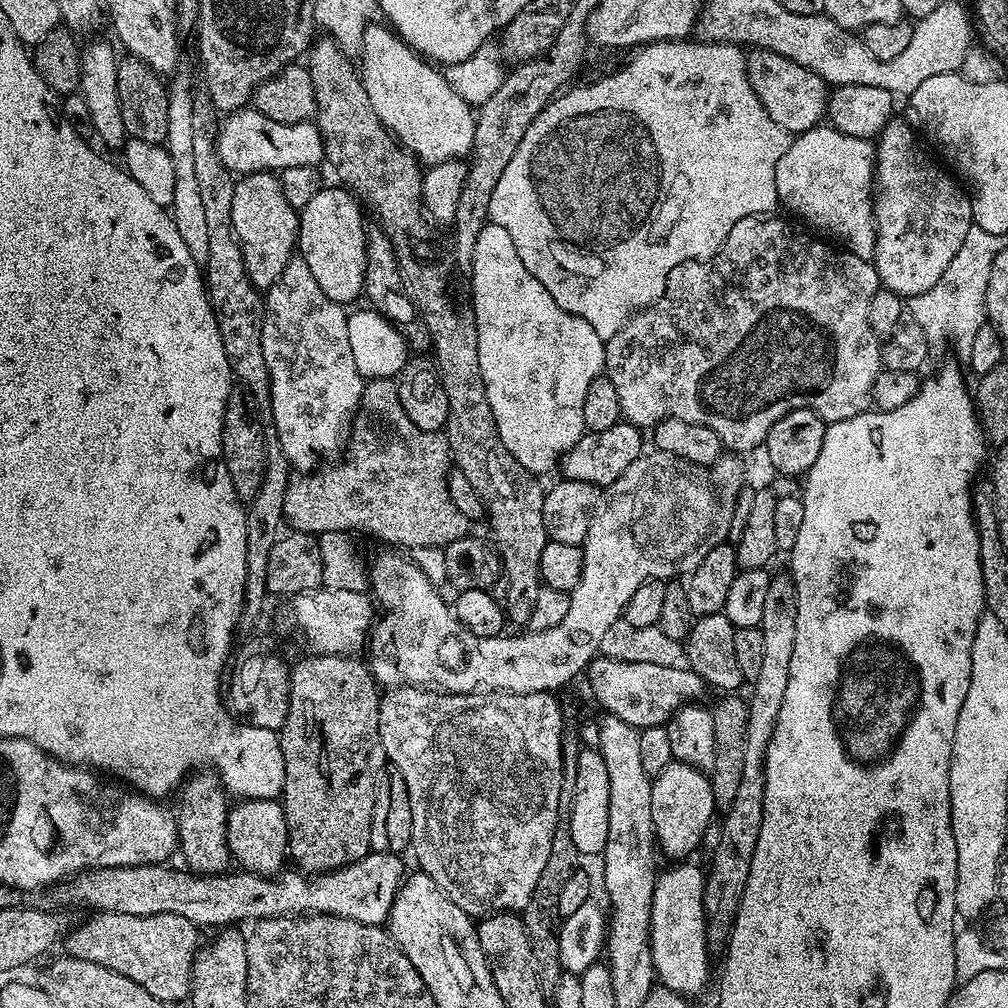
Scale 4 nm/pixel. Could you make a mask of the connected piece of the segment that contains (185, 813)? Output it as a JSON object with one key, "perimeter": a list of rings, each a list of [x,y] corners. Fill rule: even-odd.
{"perimeter":[[[197,770],[187,777],[179,789],[180,808],[176,818],[178,852],[189,869],[197,874],[224,874],[230,868],[228,850],[229,793],[224,791],[220,773],[216,770]]]}

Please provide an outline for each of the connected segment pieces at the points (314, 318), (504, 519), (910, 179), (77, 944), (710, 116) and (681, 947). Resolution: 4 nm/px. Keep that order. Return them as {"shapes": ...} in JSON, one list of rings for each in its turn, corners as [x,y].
{"shapes":[[[[293,254],[282,278],[266,289],[262,322],[262,354],[270,370],[268,402],[274,434],[293,469],[315,469],[323,456],[345,447],[366,383],[354,366],[347,325],[348,312],[322,294],[310,266]]],[[[331,38],[317,39],[315,43],[309,47],[306,53],[306,67],[310,74],[310,82],[314,82],[314,98],[316,99],[316,115],[314,123],[316,129],[322,134],[322,142],[324,143],[324,160],[327,163],[332,163],[336,167],[336,172],[341,176],[343,183],[363,203],[366,205],[367,211],[376,215],[375,223],[384,231],[386,236],[390,238],[390,246],[394,246],[394,254],[398,258],[398,266],[402,270],[402,278],[404,279],[404,289],[409,298],[414,302],[414,306],[420,312],[420,319],[423,320],[424,325],[428,328],[430,337],[431,351],[436,351],[434,355],[434,363],[436,371],[440,373],[442,387],[446,390],[447,401],[449,402],[449,418],[446,425],[446,435],[448,437],[448,445],[452,451],[452,462],[455,467],[462,470],[462,474],[466,474],[466,478],[470,482],[470,486],[474,486],[474,490],[478,490],[478,494],[484,500],[484,510],[486,513],[486,524],[492,527],[491,539],[494,541],[494,547],[500,554],[500,563],[502,565],[502,580],[506,585],[508,583],[508,604],[506,600],[506,616],[509,621],[512,620],[516,624],[524,624],[520,626],[531,625],[532,615],[534,614],[534,602],[538,602],[538,594],[542,587],[540,578],[540,563],[542,562],[542,550],[548,544],[548,535],[546,534],[546,526],[542,522],[542,502],[544,501],[544,493],[546,491],[545,485],[540,485],[535,475],[526,470],[526,466],[522,466],[522,462],[518,462],[518,458],[514,458],[514,454],[510,454],[510,450],[506,450],[506,446],[502,442],[502,438],[498,434],[498,426],[494,422],[494,410],[490,410],[490,402],[486,398],[486,386],[484,379],[480,373],[480,363],[478,362],[478,330],[476,329],[476,315],[473,314],[471,307],[464,306],[464,308],[455,308],[452,305],[452,296],[448,293],[448,264],[450,268],[450,260],[438,245],[432,241],[432,232],[428,229],[429,221],[426,219],[425,213],[422,211],[422,201],[424,199],[424,172],[422,165],[407,148],[401,146],[396,137],[389,132],[388,127],[381,122],[378,114],[374,110],[374,106],[370,106],[370,98],[364,89],[364,83],[360,80],[360,74],[355,63],[348,61],[349,53],[341,48],[335,40]]],[[[893,118],[874,140],[872,218],[876,229],[876,247],[872,250],[871,259],[878,270],[881,285],[897,292],[901,298],[911,298],[930,290],[930,286],[946,274],[946,266],[954,262],[954,254],[958,254],[962,242],[966,242],[966,234],[974,226],[969,193],[947,167],[939,168],[928,157],[919,139],[921,137],[907,119]]],[[[97,911],[81,928],[73,927],[64,937],[62,948],[76,960],[94,962],[106,966],[106,970],[126,974],[146,994],[172,1006],[175,1000],[187,1001],[192,991],[192,964],[202,944],[199,934],[197,925],[178,914],[139,916]]],[[[653,42],[643,45],[637,52],[640,53],[625,68],[593,84],[573,87],[546,105],[538,118],[530,122],[522,142],[518,142],[518,150],[514,150],[514,158],[510,158],[502,178],[498,178],[494,198],[490,198],[491,223],[510,233],[526,270],[530,270],[530,274],[534,274],[534,278],[550,290],[550,298],[554,298],[562,310],[590,322],[605,341],[618,334],[633,314],[650,307],[664,295],[668,276],[675,268],[691,260],[709,260],[722,242],[726,242],[734,222],[747,216],[771,213],[775,209],[772,207],[777,207],[776,167],[778,158],[786,154],[790,143],[790,134],[782,130],[770,114],[766,114],[766,106],[762,106],[762,102],[758,102],[758,94],[754,94],[746,74],[746,52],[741,45]]],[[[680,862],[659,873],[654,886],[652,899],[652,917],[650,918],[650,934],[648,940],[652,943],[652,965],[663,987],[671,988],[679,996],[693,998],[708,984],[708,915],[704,909],[704,877],[703,867],[699,868],[692,862]]]]}

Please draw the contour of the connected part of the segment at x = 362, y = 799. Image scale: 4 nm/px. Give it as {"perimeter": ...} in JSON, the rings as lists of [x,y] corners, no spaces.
{"perimeter":[[[308,654],[305,660],[293,663],[290,668],[290,706],[286,710],[286,722],[278,733],[282,746],[282,762],[286,766],[282,803],[286,822],[288,823],[288,854],[294,861],[295,867],[305,874],[323,874],[334,868],[345,868],[348,864],[358,862],[368,855],[370,842],[370,826],[374,818],[374,798],[380,774],[386,767],[386,757],[382,750],[382,734],[378,734],[378,710],[380,709],[381,689],[372,676],[371,667],[364,664],[355,655],[342,656],[339,654]]]}

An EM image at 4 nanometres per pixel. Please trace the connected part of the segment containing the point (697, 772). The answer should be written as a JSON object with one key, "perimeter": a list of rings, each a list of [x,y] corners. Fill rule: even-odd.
{"perimeter":[[[673,760],[662,774],[658,774],[652,781],[650,790],[650,818],[654,822],[656,843],[659,851],[669,856],[669,861],[680,862],[697,847],[704,843],[706,826],[714,822],[717,815],[716,799],[712,789],[712,781],[707,771],[683,764],[680,760]]]}

